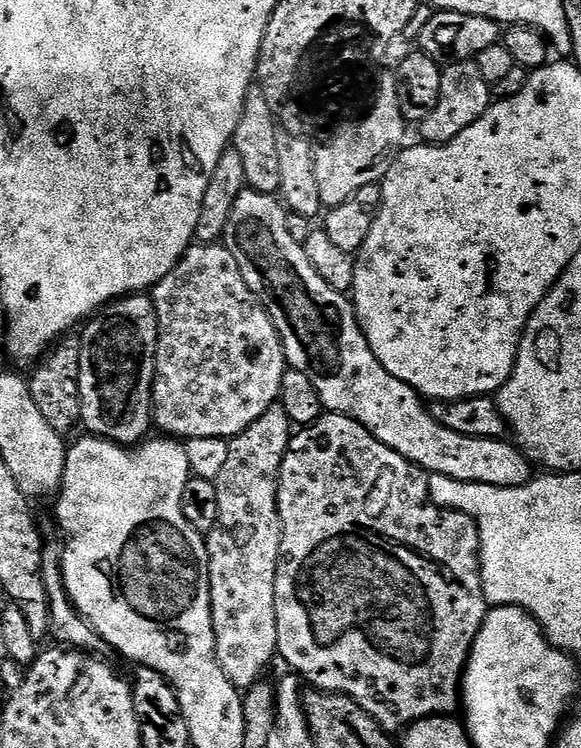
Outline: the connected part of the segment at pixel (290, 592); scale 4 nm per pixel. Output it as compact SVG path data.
M328 412L314 423L301 427L288 443L278 482L278 510L282 522L282 550L274 582L274 610L278 622L276 650L279 659L289 664L293 673L308 680L313 689L343 692L357 700L385 729L403 729L426 716L442 716L457 711L462 700L464 669L472 653L478 630L488 617L489 602L484 597L484 578L480 572L480 528L464 512L441 508L430 499L429 477L424 469L386 446L353 416Z

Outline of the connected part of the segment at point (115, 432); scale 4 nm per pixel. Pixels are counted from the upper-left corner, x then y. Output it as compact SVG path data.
M148 294L121 296L104 305L83 325L80 336L80 418L89 433L125 446L136 446L149 435L148 431L153 431L152 387L159 341L156 303Z

